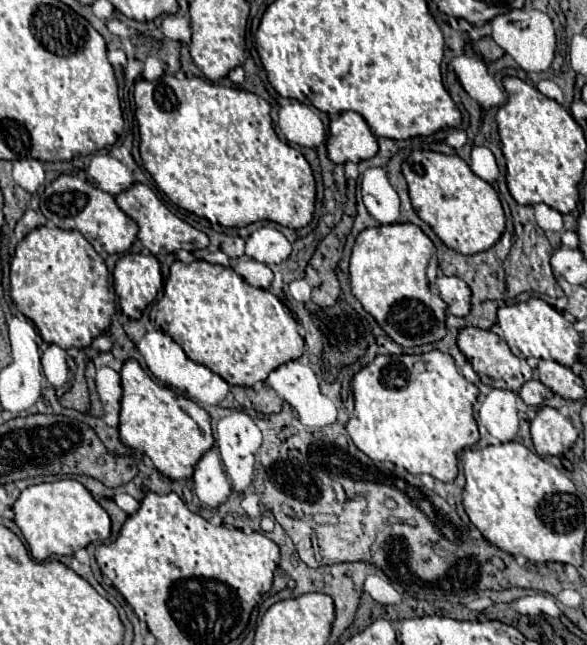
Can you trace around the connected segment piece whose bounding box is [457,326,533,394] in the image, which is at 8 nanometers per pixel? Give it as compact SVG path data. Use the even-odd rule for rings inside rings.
M465 326L459 330L457 336L457 346L459 350L465 354L465 358L471 362L473 370L483 378L481 382L487 384L489 388L503 388L503 390L513 390L515 394L521 390L521 386L531 380L533 370L531 366L523 360L517 358L507 342L503 338L499 338L497 334L493 334L491 330L483 330L483 328L473 328L473 326Z

